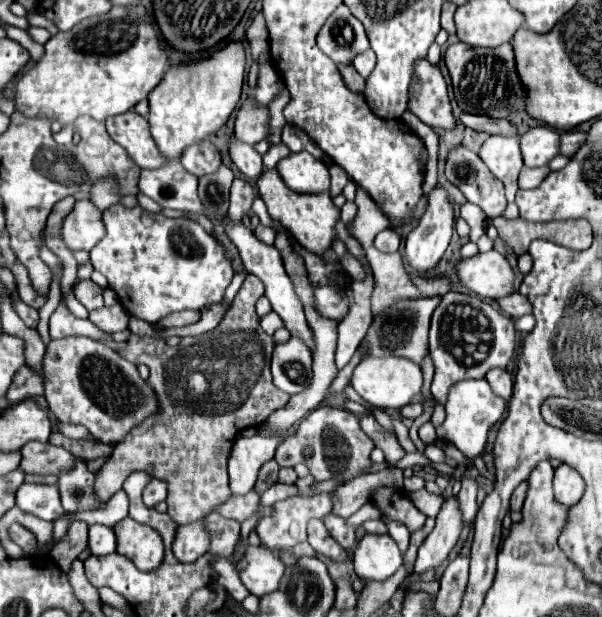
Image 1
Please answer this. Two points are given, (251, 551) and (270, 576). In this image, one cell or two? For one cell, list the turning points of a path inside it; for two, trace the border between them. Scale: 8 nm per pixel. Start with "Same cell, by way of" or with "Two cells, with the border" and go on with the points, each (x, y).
Same cell, by way of (255, 566)

